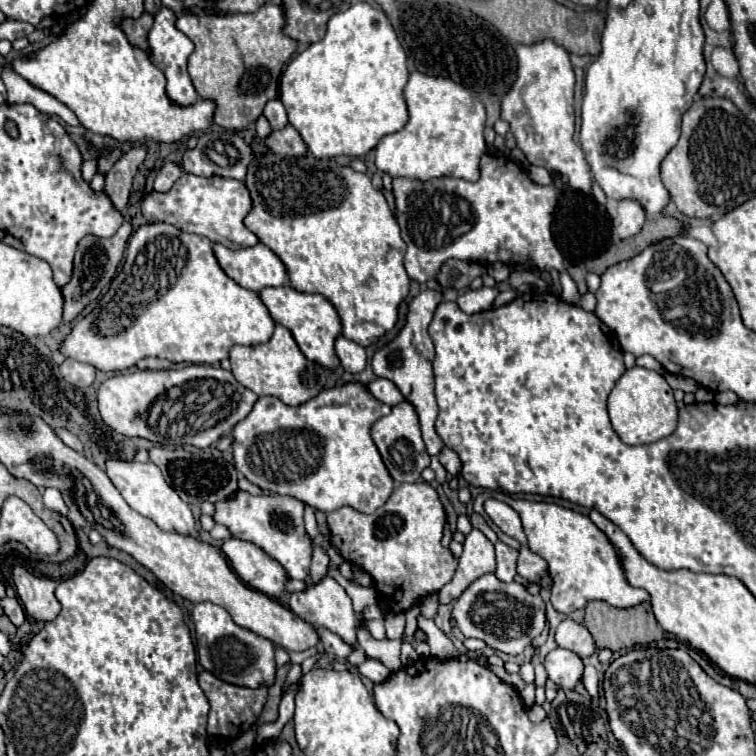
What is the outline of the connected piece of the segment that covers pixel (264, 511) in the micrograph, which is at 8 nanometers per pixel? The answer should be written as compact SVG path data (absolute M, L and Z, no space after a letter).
M238 489L234 493L234 497L226 497L218 503L214 503L212 517L216 523L226 525L234 537L250 541L256 547L260 547L262 551L266 551L266 555L270 555L270 559L276 559L286 569L288 577L306 579L310 575L312 541L304 531L302 515L304 515L304 503L294 497L276 495L276 493L250 495L248 491Z

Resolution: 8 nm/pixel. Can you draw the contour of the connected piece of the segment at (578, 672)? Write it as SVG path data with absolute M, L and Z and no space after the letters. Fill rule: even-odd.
M556 647L546 655L544 669L548 673L548 679L552 679L558 687L572 689L582 677L584 663L574 651Z

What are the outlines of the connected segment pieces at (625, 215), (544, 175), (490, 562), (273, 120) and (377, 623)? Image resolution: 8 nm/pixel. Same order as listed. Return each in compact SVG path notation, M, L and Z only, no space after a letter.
M622 199L616 205L616 217L614 217L614 231L618 239L628 239L636 235L646 221L646 211L642 211L640 203L634 203L634 199Z
M530 167L530 179L538 185L550 185L552 177L544 167Z
M472 529L466 535L464 551L460 555L460 565L456 569L454 579L446 587L442 587L442 591L438 593L440 605L446 605L452 599L458 599L472 581L494 571L496 571L494 545L478 529Z
M272 99L272 101L268 101L266 107L264 107L264 115L266 115L266 119L270 121L272 129L282 129L282 127L288 123L286 109L284 109L284 105L282 105L280 99Z
M370 619L370 621L364 621L362 627L364 627L374 639L384 639L384 637L386 637L386 629L384 629L384 621L382 621L382 619Z

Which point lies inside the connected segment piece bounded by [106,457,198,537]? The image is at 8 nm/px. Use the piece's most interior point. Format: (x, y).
(141, 484)

